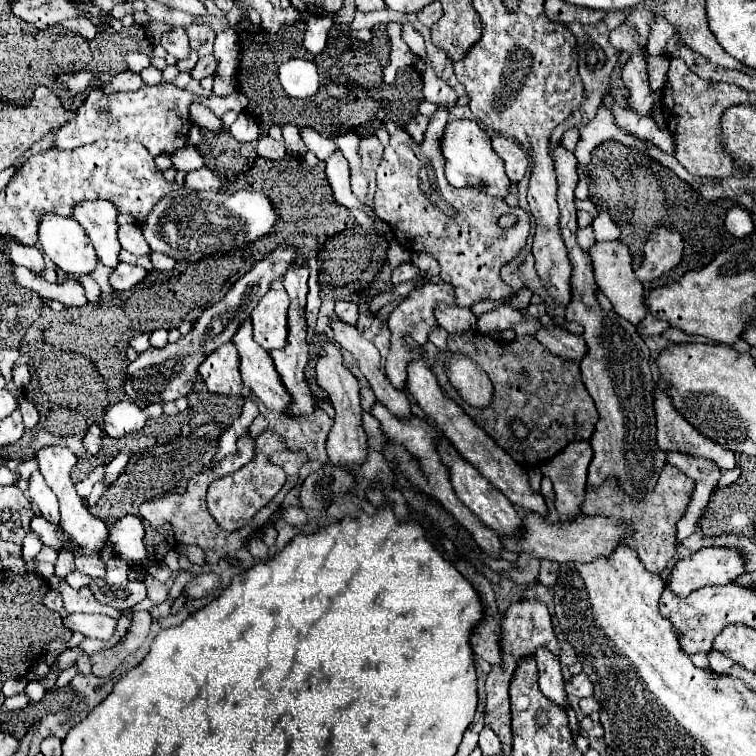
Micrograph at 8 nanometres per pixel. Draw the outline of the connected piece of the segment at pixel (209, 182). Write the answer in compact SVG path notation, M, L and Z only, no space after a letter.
M201 167L197 171L187 173L185 185L195 189L195 191L213 191L213 193L217 193L221 189L221 179L211 169Z

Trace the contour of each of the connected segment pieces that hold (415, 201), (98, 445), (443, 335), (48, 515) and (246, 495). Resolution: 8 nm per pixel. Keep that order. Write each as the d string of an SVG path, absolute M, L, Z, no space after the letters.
M423 55L421 61L425 63L425 97L433 99L439 109L433 113L421 143L417 143L403 127L393 122L386 124L390 140L377 167L375 199L379 195L385 197L383 201L387 203L383 203L383 207L387 205L387 209L377 209L381 213L379 217L387 221L397 241L407 247L407 251L429 251L439 261L441 279L455 287L457 305L473 307L485 299L505 301L513 295L513 289L503 283L499 269L509 263L525 245L529 235L529 217L517 207L517 231L505 231L497 221L501 215L511 213L513 209L509 209L503 199L473 187L457 189L449 185L443 173L445 159L441 159L439 137L447 125L449 111L457 105L457 93L435 75L427 55Z
M91 423L89 429L87 429L87 433L85 433L85 437L83 437L83 445L85 445L87 453L97 455L97 453L103 449L103 439L105 439L105 437L107 437L107 435L105 435L103 427L101 427L99 423Z
M437 327L437 331L433 331L431 335L429 335L429 341L433 343L433 345L437 345L441 351L447 351L447 339L449 335L443 327Z
M33 471L29 477L29 495L35 501L35 505L39 507L41 515L49 521L49 523L59 523L59 505L57 505L57 497L53 495L53 491L47 487L43 475L39 471Z
M265 431L263 435L259 435L255 439L255 449L257 451L255 451L255 457L251 459L251 463L247 463L245 467L241 467L235 473L217 477L207 489L207 509L223 529L237 531L239 527L247 525L251 521L251 517L261 507L265 507L285 485L285 473L281 471L281 467L271 463L269 455L277 453L277 451L287 451L289 449L287 441L281 435L277 435L275 431Z

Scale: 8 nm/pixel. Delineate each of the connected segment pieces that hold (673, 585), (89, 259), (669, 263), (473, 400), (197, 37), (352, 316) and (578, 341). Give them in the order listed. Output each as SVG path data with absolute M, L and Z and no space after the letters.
M709 547L699 549L697 553L691 553L689 557L677 561L667 581L667 587L675 595L685 597L691 591L697 591L707 585L731 583L743 573L743 559L741 555L737 555L737 551Z
M43 213L39 219L39 243L43 253L71 275L91 273L97 265L93 245L73 217Z
M661 226L649 237L643 249L643 263L635 271L641 283L661 277L665 271L673 269L683 255L683 239L677 231L663 229Z
M457 355L447 365L447 375L459 395L475 407L487 407L493 401L493 385L487 373L465 355Z
M191 25L189 27L189 39L191 39L191 45L197 49L199 55L207 55L213 49L215 33L207 25Z
M337 301L335 303L335 315L345 321L347 325L355 325L359 319L359 307L349 301Z
M541 327L537 331L537 341L543 343L549 351L559 355L565 361L581 363L581 359L587 353L587 345L583 337L573 335L565 329L555 329L555 327Z

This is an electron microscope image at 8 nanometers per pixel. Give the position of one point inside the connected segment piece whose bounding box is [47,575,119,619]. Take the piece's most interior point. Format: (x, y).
(81, 600)

